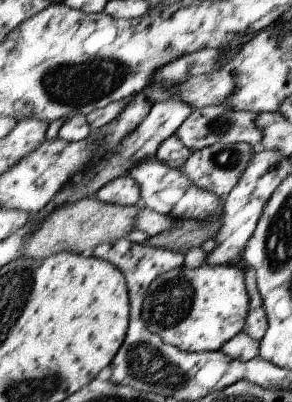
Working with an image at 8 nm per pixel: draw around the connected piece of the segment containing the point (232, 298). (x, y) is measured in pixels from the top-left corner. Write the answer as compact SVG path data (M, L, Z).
M240 262L202 265L195 269L182 264L158 275L150 283L141 315L148 329L161 336L164 343L181 351L220 351L225 342L243 331L249 304L245 268Z

